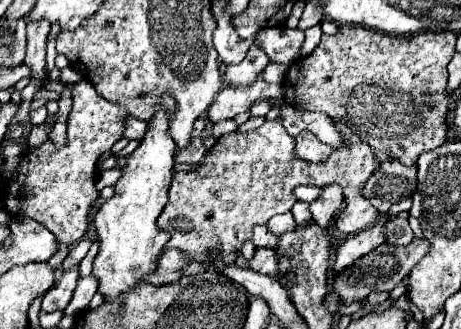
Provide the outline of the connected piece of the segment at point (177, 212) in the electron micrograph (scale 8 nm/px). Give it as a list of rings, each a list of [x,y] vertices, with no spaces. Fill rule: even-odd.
[[[276,117],[274,121],[266,121],[262,127],[248,131],[248,133],[234,131],[234,133],[222,135],[216,141],[216,145],[206,153],[206,157],[202,159],[198,171],[176,173],[172,177],[172,185],[168,191],[168,203],[158,217],[158,227],[170,233],[170,241],[166,247],[176,247],[176,249],[184,251],[186,255],[190,255],[190,259],[202,261],[208,267],[212,267],[212,261],[208,259],[208,255],[210,255],[210,249],[218,245],[226,263],[236,261],[236,251],[242,247],[244,239],[252,237],[254,225],[264,225],[272,215],[288,213],[292,209],[292,205],[296,203],[292,189],[296,185],[322,187],[322,185],[338,183],[342,187],[343,195],[346,197],[346,207],[336,218],[335,224],[338,230],[344,234],[355,235],[364,227],[368,227],[370,223],[374,223],[378,217],[378,211],[370,205],[370,201],[366,197],[362,197],[360,187],[368,181],[368,177],[374,173],[374,169],[378,169],[380,161],[374,161],[374,149],[370,149],[370,145],[366,145],[366,141],[362,141],[344,121],[338,121],[336,125],[338,125],[342,137],[346,137],[346,145],[342,149],[332,151],[332,155],[324,163],[310,163],[310,161],[294,159],[294,143],[296,141],[292,135],[286,133],[280,117]]]

